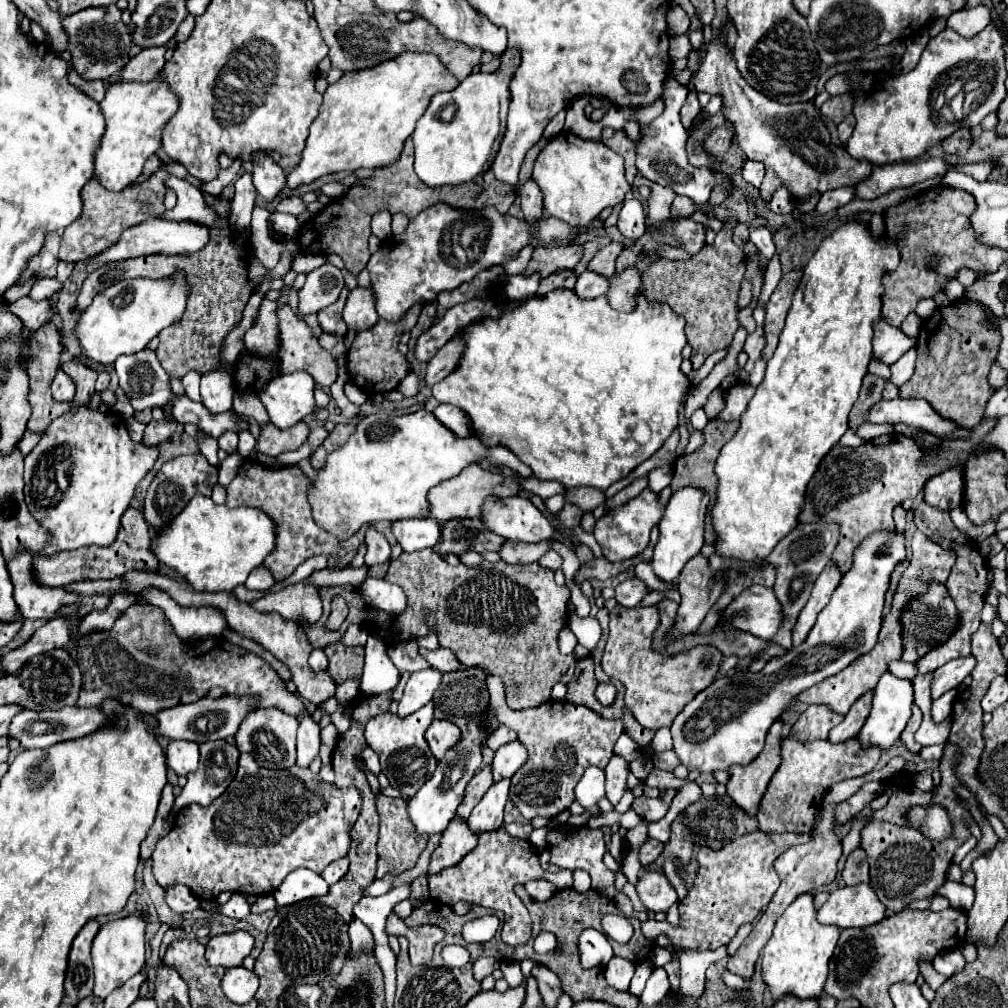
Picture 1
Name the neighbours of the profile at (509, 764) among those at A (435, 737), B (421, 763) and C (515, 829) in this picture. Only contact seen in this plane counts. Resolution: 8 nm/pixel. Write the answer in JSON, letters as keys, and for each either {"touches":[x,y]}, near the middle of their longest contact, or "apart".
{"A":"apart","B":"apart","C":"apart"}

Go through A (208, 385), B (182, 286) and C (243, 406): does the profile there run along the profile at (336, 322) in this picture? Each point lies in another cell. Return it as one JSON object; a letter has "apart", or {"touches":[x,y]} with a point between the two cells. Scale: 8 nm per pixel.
{"A":"apart","B":"apart","C":"apart"}

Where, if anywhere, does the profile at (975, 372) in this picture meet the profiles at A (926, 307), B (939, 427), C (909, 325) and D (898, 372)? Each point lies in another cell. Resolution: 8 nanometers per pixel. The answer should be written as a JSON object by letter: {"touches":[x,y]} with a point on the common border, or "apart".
{"A":{"touches":[931,315]},"B":{"touches":[933,408]},"C":{"touches":[919,329]},"D":{"touches":[914,368]}}

